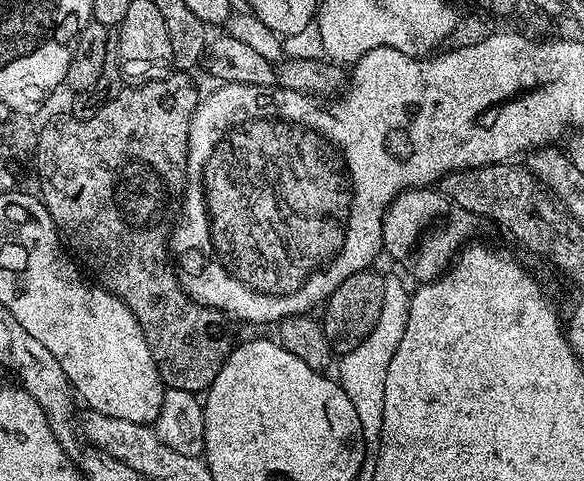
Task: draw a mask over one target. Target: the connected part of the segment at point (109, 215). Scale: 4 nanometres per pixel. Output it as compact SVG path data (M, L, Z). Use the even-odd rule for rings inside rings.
M170 73L161 79L150 79L138 82L136 85L125 85L97 110L95 117L86 119L66 117L66 119L59 120L58 123L47 124L45 128L42 126L37 136L35 160L37 159L37 183L41 186L39 198L49 210L49 215L58 229L64 246L82 264L85 262L93 270L92 278L100 286L110 291L115 297L119 297L119 301L123 301L123 305L127 305L127 309L131 309L131 313L135 313L135 321L139 321L139 329L143 329L143 337L147 337L147 349L151 349L151 357L155 357L155 365L159 369L161 380L165 383L166 388L174 387L194 393L205 393L215 381L215 377L219 377L219 369L223 369L225 359L233 352L235 338L233 339L233 331L229 328L230 316L223 311L217 311L214 307L196 303L182 289L174 260L171 258L169 207L176 208L182 197L185 196L185 162L189 152L189 130L191 129L191 117L199 102L199 94L197 95L197 87L193 84L193 77L189 73Z

